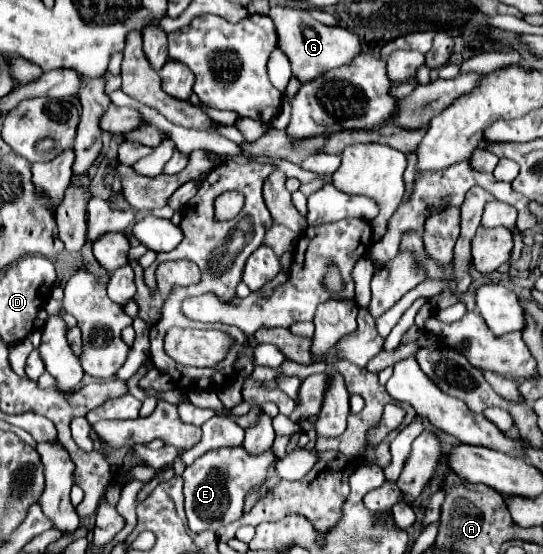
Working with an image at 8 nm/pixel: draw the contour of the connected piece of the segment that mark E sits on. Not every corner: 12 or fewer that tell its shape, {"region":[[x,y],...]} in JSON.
{"region":[[243,445],[211,449],[183,471],[193,533],[243,515],[275,465]]}

